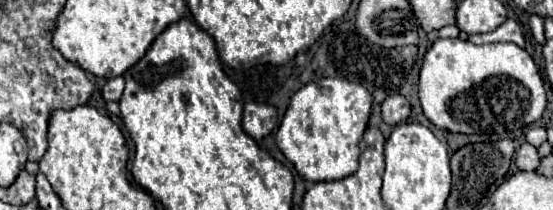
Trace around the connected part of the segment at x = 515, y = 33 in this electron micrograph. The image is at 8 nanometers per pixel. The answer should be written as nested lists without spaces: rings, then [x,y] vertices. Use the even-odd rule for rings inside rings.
[[[506,19],[496,31],[490,31],[490,33],[484,33],[484,35],[470,35],[468,41],[472,43],[496,43],[496,41],[512,41],[516,43],[518,47],[526,47],[526,41],[524,41],[524,35],[522,35],[522,29],[520,25],[514,21],[514,19]]]

